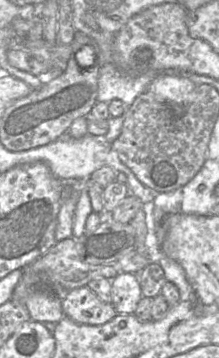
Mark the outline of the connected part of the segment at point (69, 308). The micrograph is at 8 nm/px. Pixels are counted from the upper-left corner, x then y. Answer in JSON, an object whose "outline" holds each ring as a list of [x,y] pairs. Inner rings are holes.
{"outline":[[[87,286],[71,290],[61,303],[64,316],[79,324],[102,325],[117,315],[111,303],[100,300]]]}

